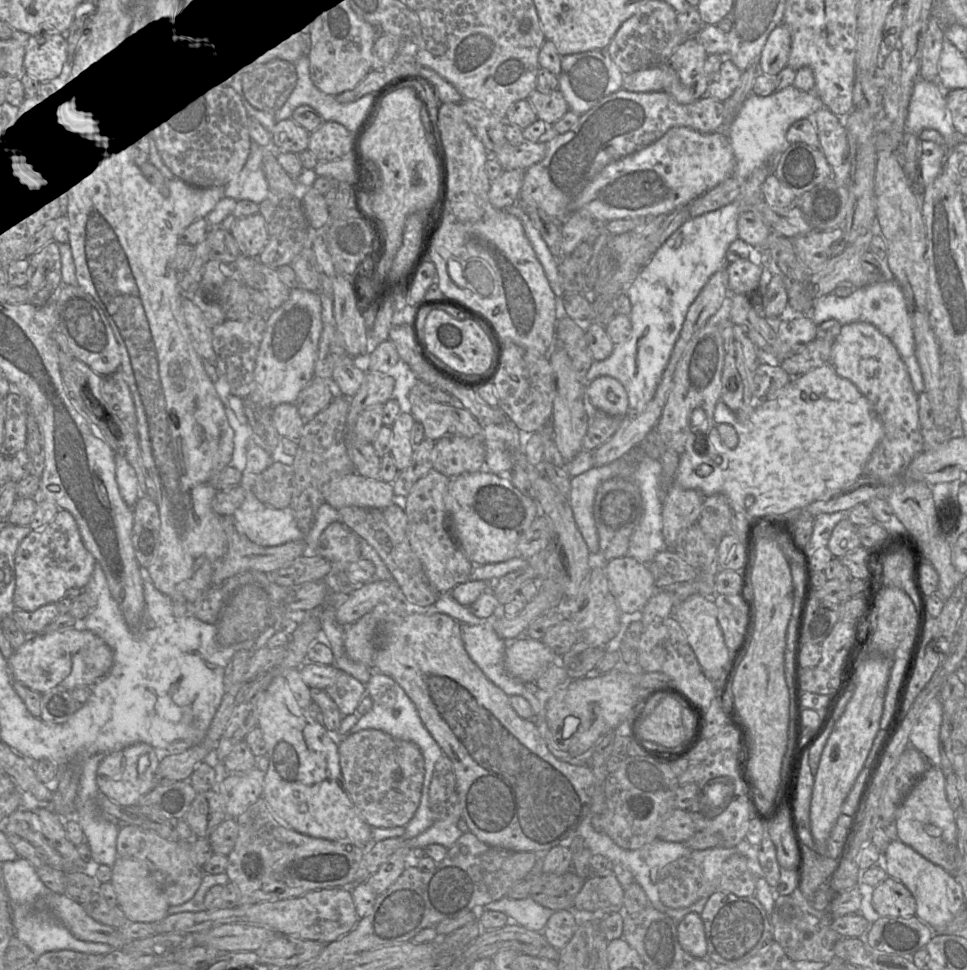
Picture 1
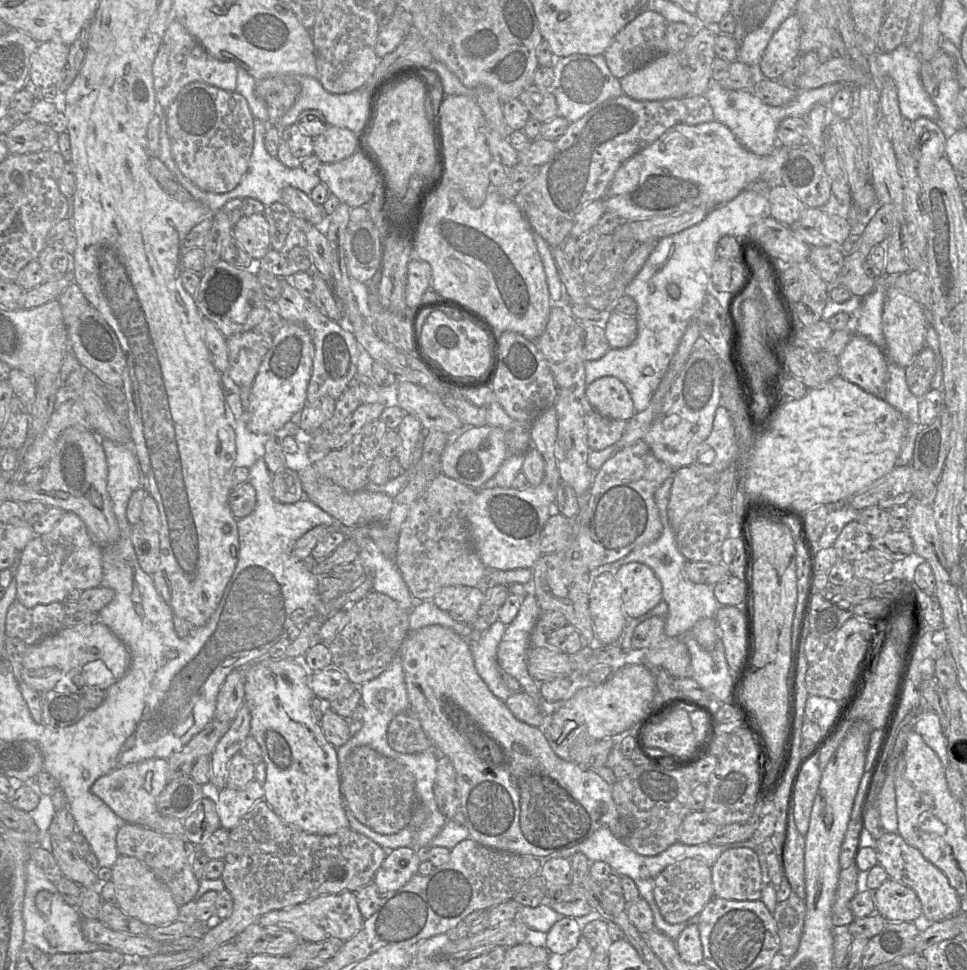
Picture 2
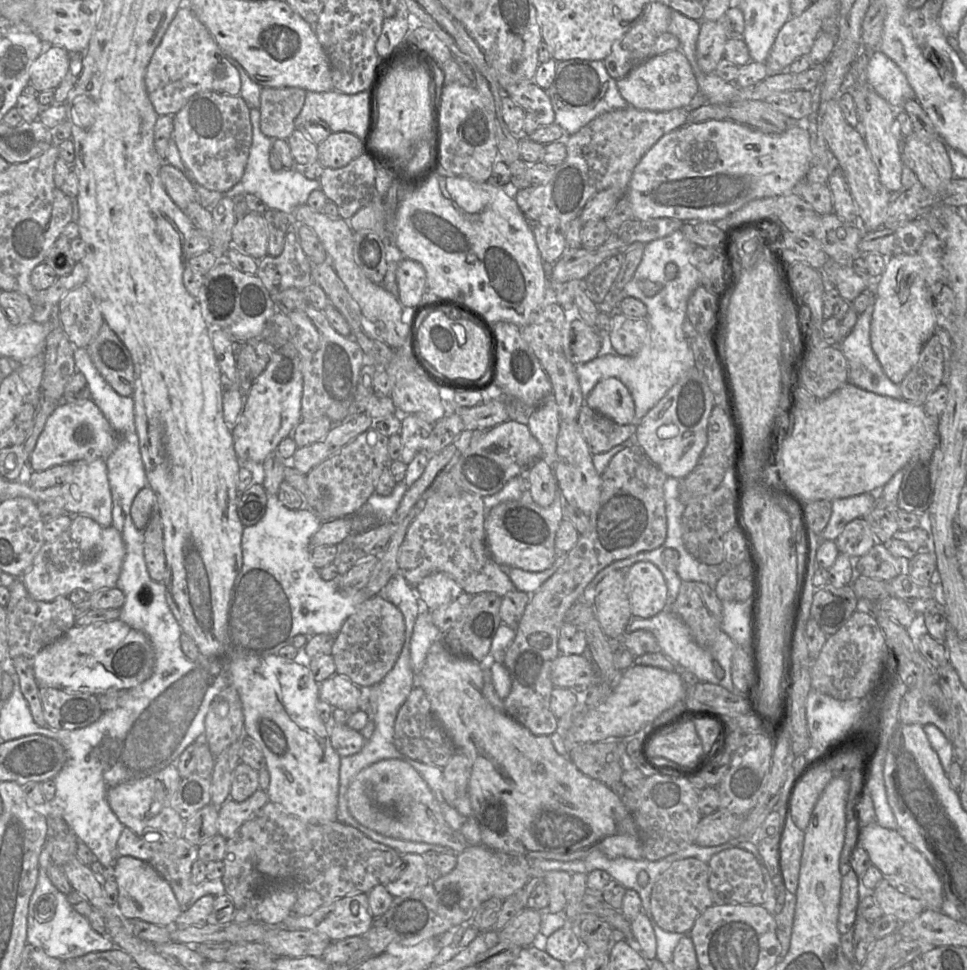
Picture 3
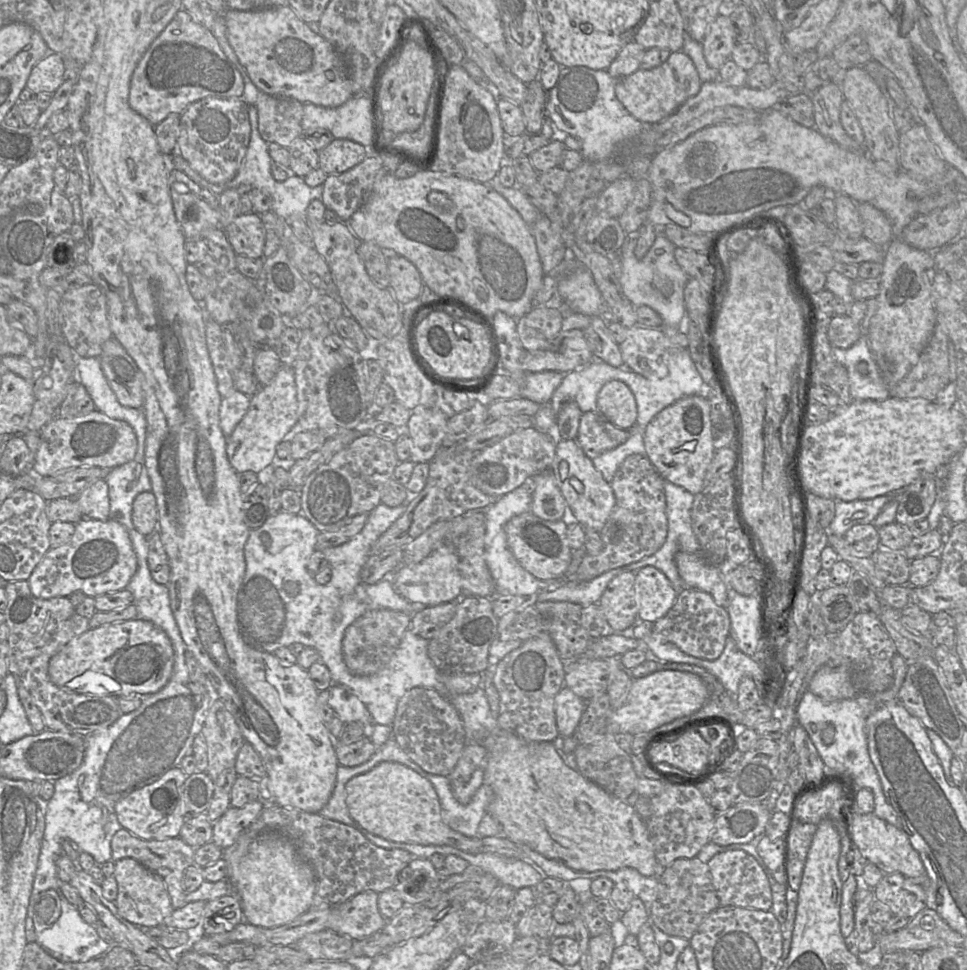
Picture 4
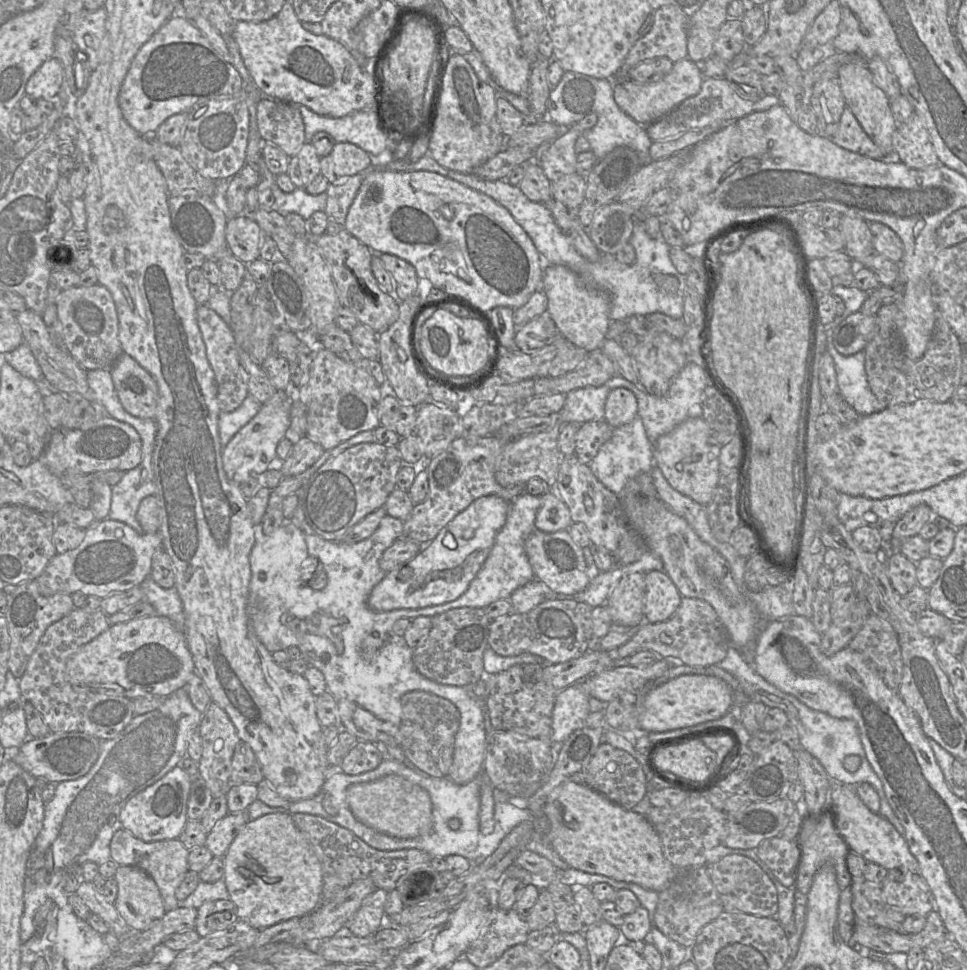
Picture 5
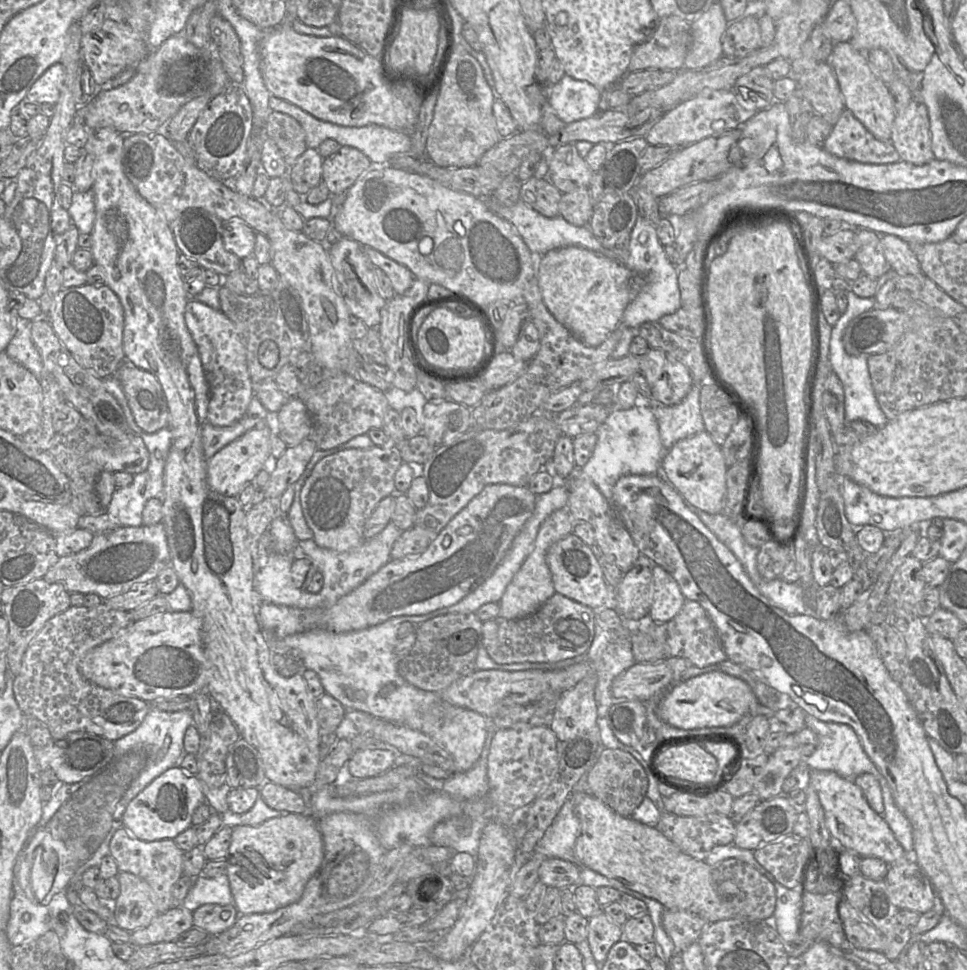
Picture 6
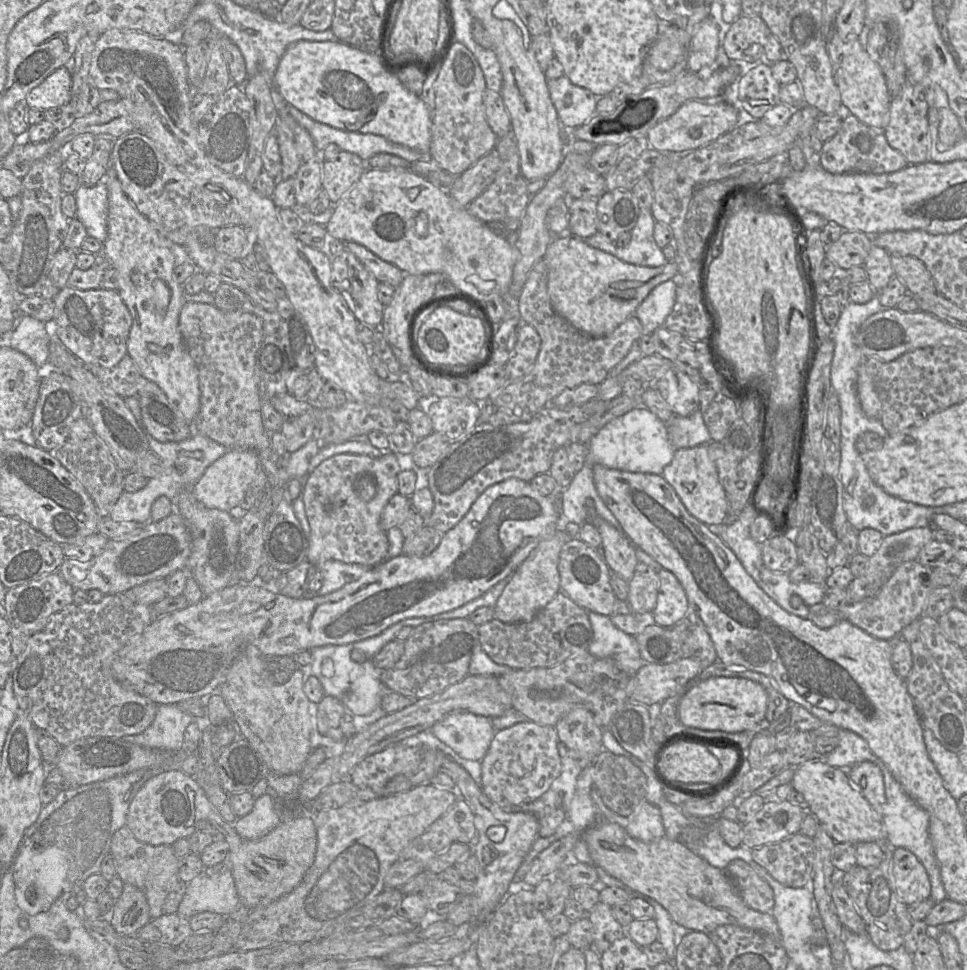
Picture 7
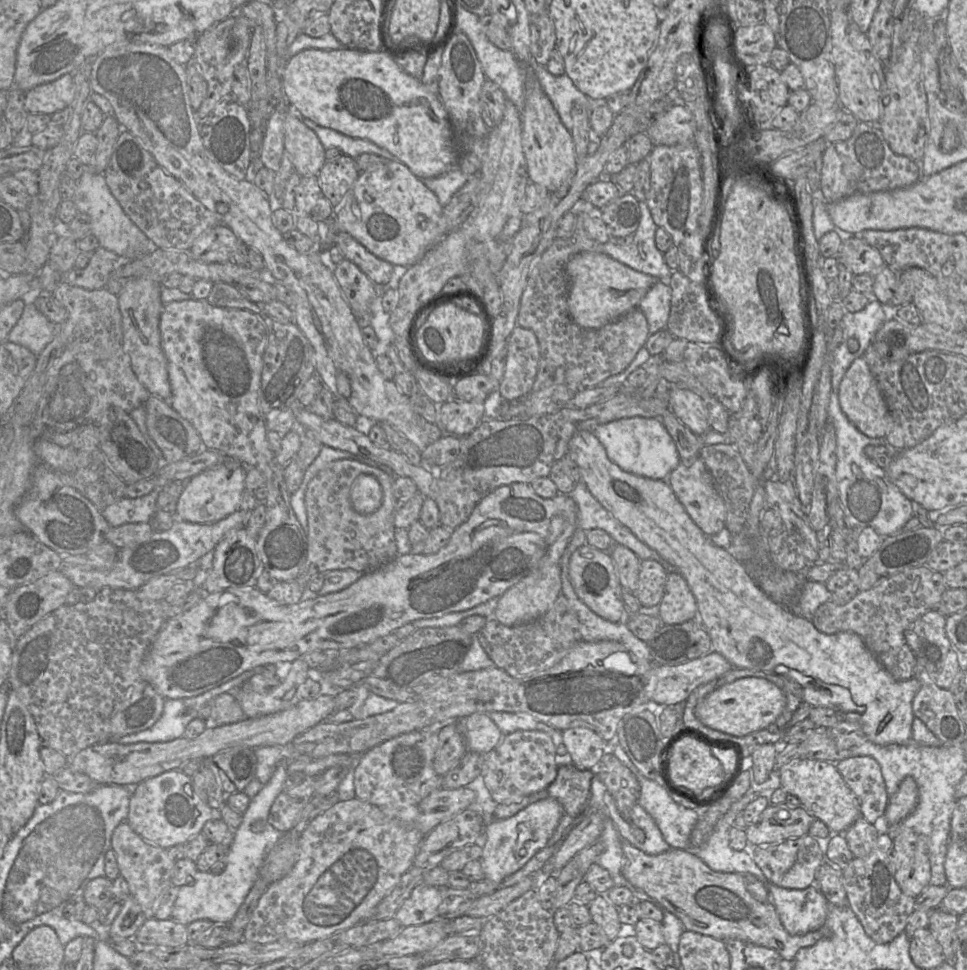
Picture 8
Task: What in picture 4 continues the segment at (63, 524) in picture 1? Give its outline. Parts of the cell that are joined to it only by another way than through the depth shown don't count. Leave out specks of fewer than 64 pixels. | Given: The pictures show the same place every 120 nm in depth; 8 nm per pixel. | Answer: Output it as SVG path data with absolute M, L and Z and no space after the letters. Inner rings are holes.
M82 518L75 524L70 541L50 547L27 579L32 594L41 599L68 597L80 590L96 598L127 587L138 567L135 551L126 528L112 520Z

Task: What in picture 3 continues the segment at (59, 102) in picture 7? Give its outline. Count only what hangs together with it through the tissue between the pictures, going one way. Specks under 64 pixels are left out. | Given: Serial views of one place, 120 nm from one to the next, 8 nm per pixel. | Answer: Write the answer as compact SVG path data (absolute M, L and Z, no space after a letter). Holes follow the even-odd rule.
M44 43L44 50L32 63L30 68L30 80L29 83L38 91L43 92L46 90L55 90L59 84L62 82L63 78L68 72L69 68L69 52L64 48L56 45L46 45L50 43Z

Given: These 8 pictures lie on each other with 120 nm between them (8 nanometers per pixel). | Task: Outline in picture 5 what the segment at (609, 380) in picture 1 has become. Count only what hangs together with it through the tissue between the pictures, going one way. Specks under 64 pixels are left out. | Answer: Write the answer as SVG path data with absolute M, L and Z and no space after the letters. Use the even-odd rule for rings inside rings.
M624 387L615 388L605 402L605 421L613 428L630 423L638 416L638 402L632 391Z

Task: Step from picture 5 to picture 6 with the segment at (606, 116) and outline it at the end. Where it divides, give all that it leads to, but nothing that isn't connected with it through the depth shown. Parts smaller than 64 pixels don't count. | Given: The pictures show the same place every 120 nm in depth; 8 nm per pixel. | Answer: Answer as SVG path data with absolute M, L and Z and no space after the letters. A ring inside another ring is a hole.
M564 75L554 85L546 85L548 107L566 124L599 112L601 90L586 81Z

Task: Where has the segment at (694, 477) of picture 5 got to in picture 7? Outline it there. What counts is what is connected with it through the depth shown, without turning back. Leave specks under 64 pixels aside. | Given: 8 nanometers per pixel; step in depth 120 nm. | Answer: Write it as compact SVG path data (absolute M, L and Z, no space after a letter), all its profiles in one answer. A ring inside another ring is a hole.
M707 445L675 450L662 476L673 487L686 510L703 524L719 526L729 517L726 492L719 481L717 468L709 458Z

